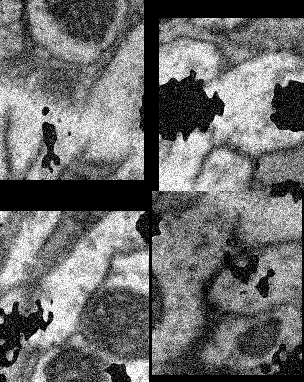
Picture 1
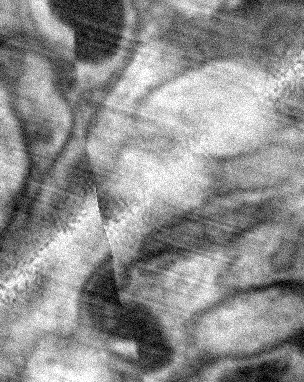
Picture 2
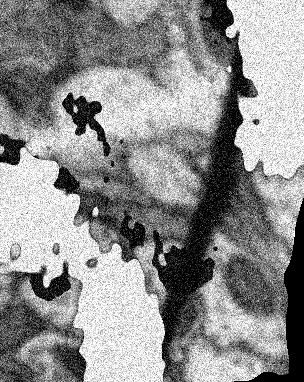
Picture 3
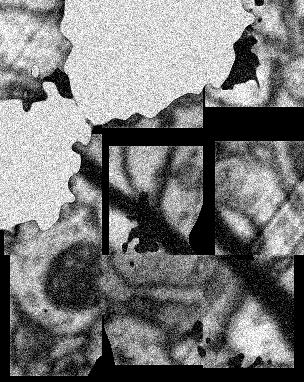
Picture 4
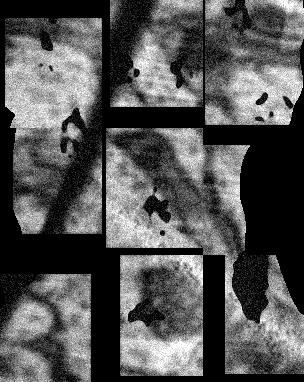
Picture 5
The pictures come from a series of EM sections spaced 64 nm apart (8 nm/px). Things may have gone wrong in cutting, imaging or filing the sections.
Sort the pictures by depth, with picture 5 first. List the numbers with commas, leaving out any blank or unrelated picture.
5, 1, 4, 2, 3

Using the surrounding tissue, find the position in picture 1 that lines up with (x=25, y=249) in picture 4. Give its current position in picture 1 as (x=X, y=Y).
(x=180, y=271)

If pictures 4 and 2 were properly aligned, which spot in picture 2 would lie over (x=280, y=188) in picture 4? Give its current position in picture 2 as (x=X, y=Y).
(x=128, y=66)

